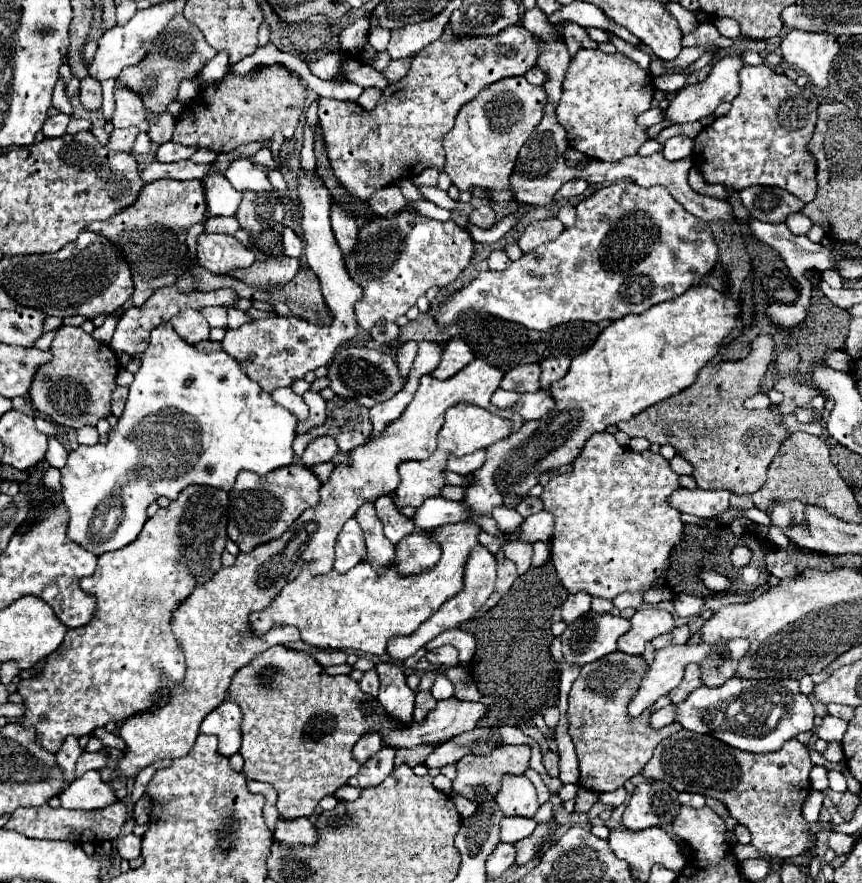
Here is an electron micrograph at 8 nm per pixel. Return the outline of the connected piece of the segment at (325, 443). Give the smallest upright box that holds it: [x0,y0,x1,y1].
[302,437,338,467]

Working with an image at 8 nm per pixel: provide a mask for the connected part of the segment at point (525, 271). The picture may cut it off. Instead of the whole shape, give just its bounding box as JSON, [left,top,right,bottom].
[434,181,718,333]

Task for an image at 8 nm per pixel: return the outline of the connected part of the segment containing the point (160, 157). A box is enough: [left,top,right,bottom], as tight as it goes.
[156,141,198,163]

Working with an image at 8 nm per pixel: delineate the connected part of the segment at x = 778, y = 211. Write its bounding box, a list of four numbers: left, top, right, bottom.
[740,185,804,223]

